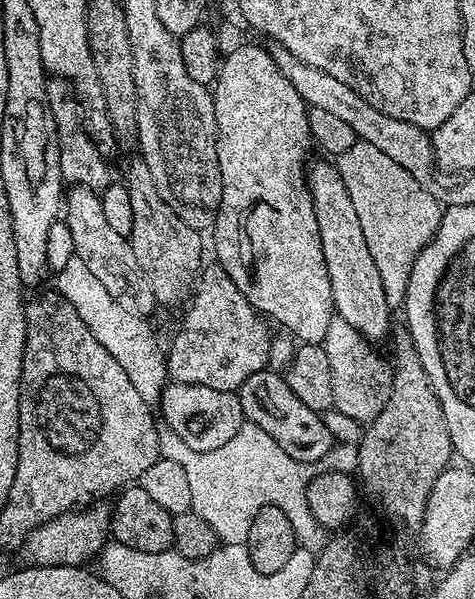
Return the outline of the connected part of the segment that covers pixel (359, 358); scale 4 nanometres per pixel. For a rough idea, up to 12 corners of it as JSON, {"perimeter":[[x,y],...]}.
{"perimeter":[[338,315],[321,342],[333,409],[360,423],[390,397],[392,366]]}

